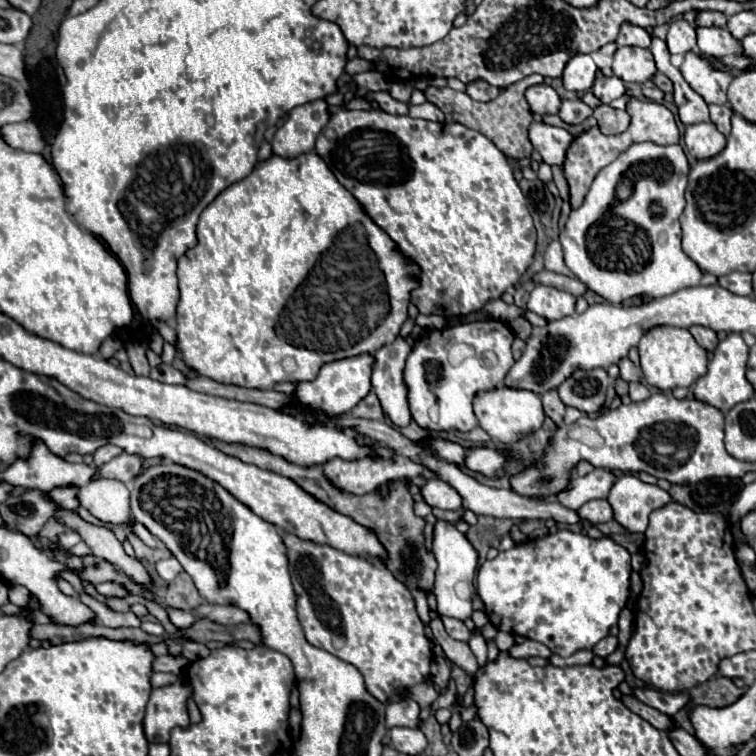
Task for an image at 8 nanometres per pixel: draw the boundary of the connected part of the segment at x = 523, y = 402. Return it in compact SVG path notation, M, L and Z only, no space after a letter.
M491 389L491 391L481 391L473 399L473 409L479 421L479 427L485 429L493 441L513 445L517 443L523 435L529 435L537 431L543 425L545 413L541 405L541 397L537 393L531 393L527 389Z

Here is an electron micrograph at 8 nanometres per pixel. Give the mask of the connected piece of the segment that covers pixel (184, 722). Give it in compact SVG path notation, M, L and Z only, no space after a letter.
M179 679L171 685L157 687L151 691L143 727L147 731L149 743L167 743L171 729L177 725L189 727L189 709L187 701L193 697L193 689L187 681Z

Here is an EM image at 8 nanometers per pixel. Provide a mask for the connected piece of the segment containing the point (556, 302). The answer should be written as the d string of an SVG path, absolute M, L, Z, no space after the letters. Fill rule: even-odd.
M537 285L531 291L527 301L527 309L545 317L545 319L563 319L575 313L575 297L567 291L559 291L555 287Z

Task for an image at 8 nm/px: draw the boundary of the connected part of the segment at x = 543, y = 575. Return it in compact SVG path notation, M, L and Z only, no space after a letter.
M557 531L543 539L529 539L509 551L499 553L493 561L485 561L477 573L477 593L485 603L485 613L497 631L521 635L545 643L553 653L569 657L581 649L593 649L609 629L617 623L629 599L631 587L631 555L611 537L591 539L583 533Z

